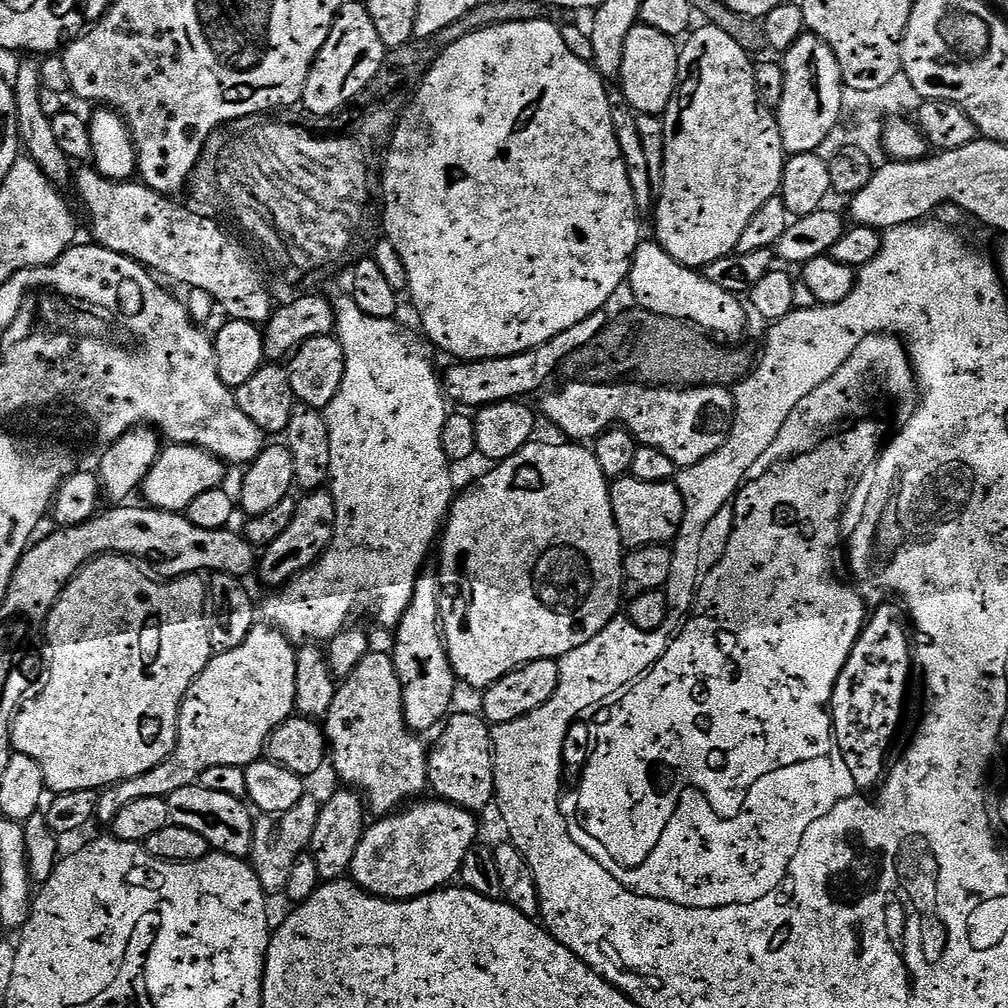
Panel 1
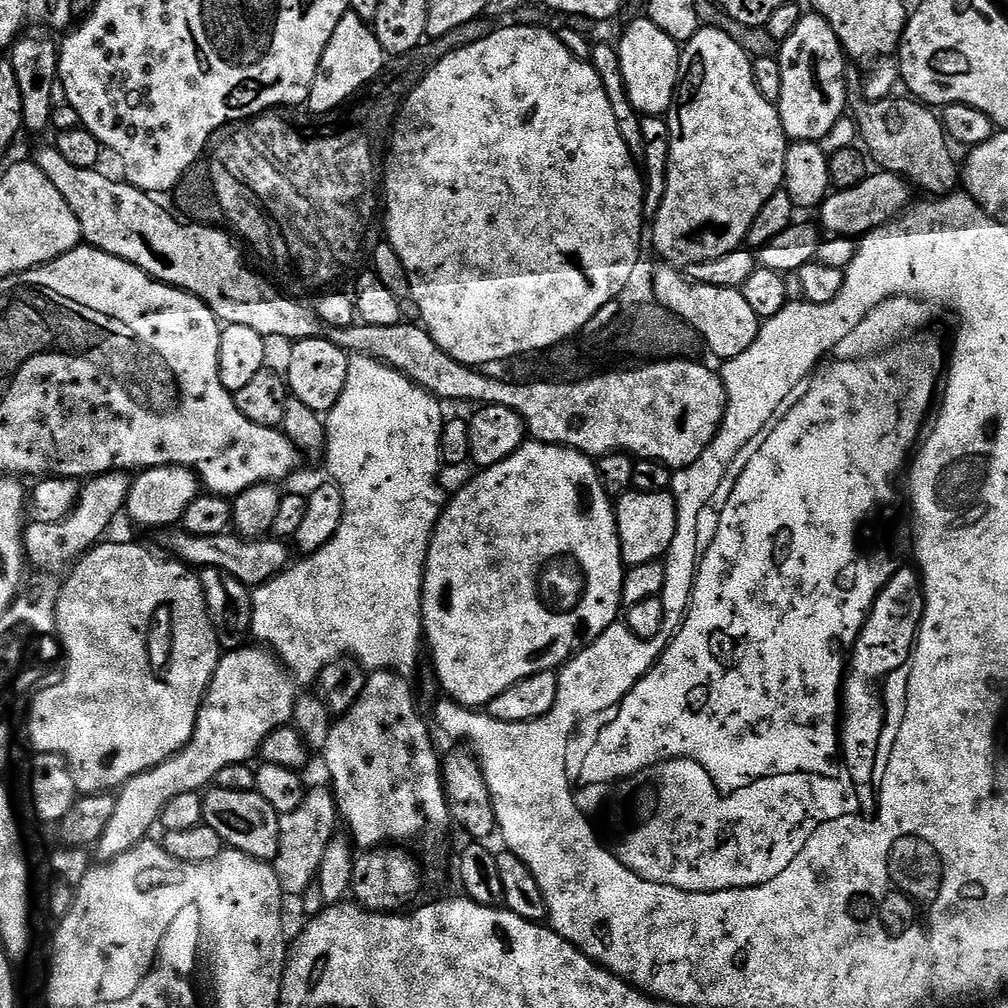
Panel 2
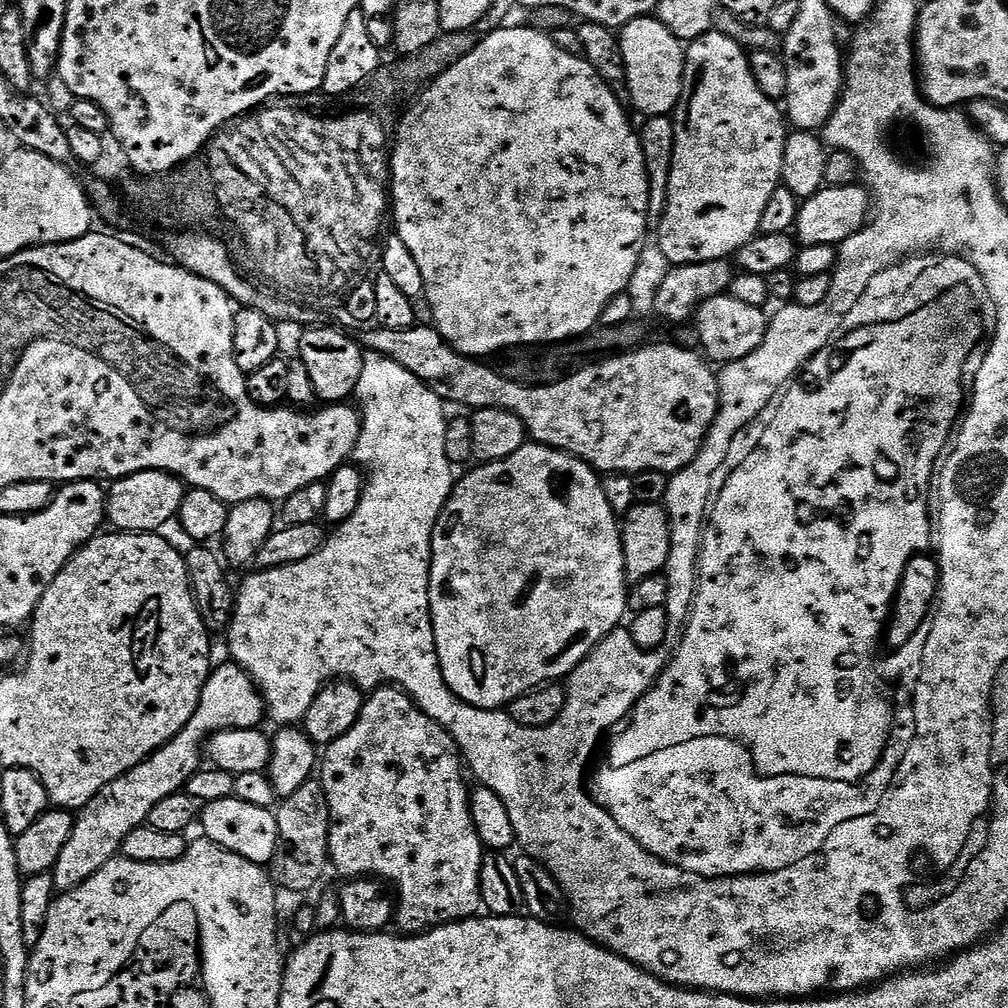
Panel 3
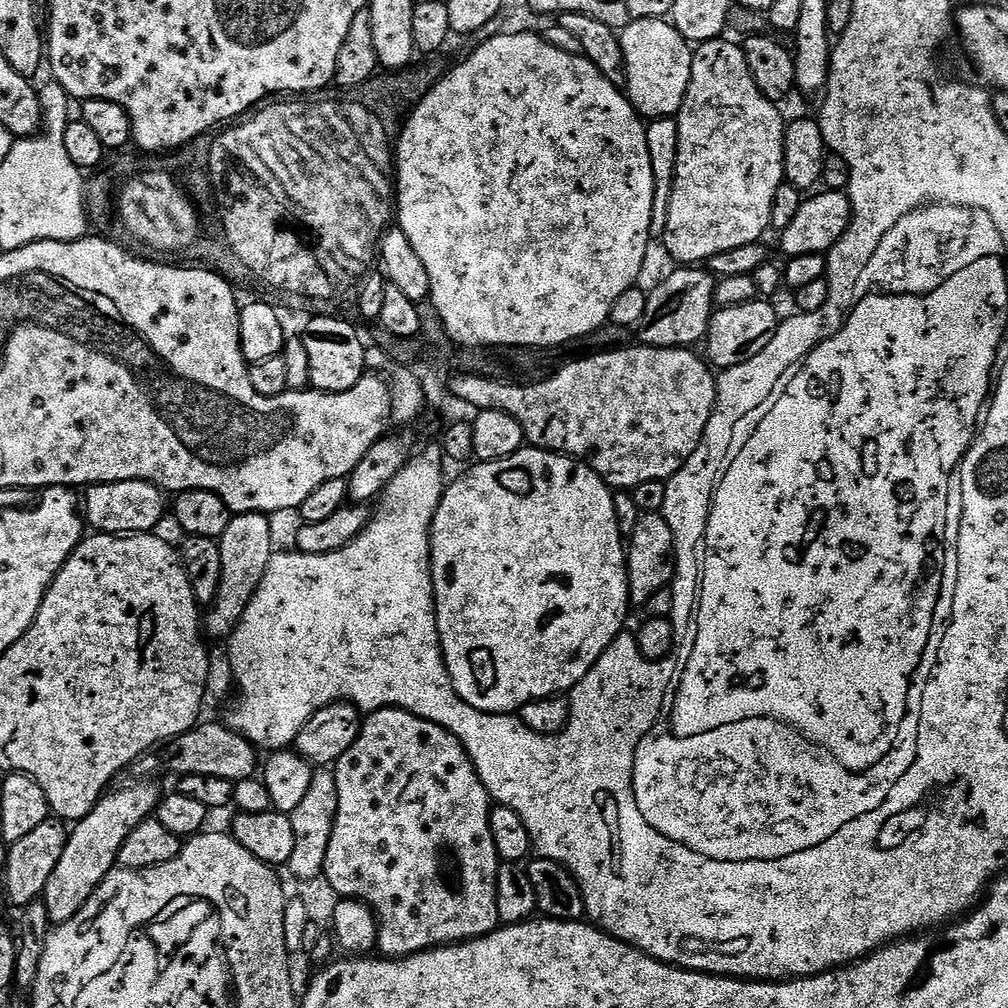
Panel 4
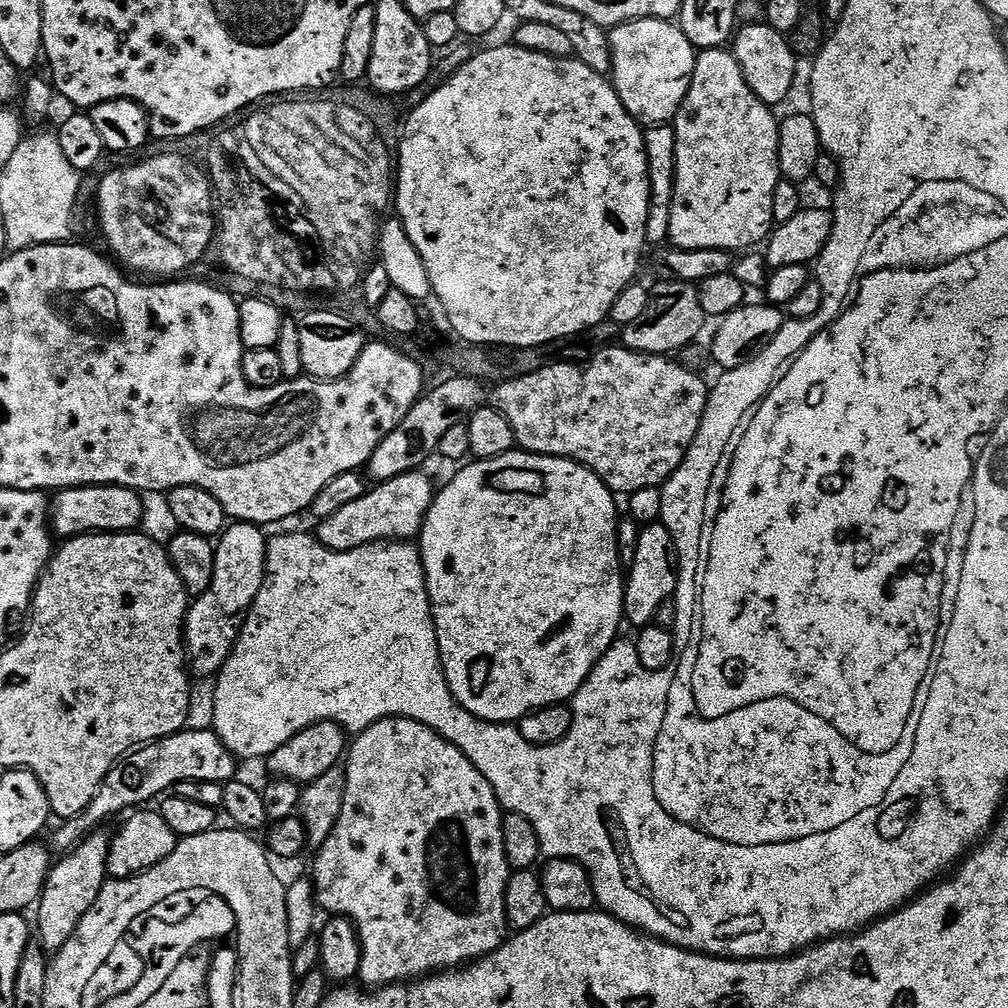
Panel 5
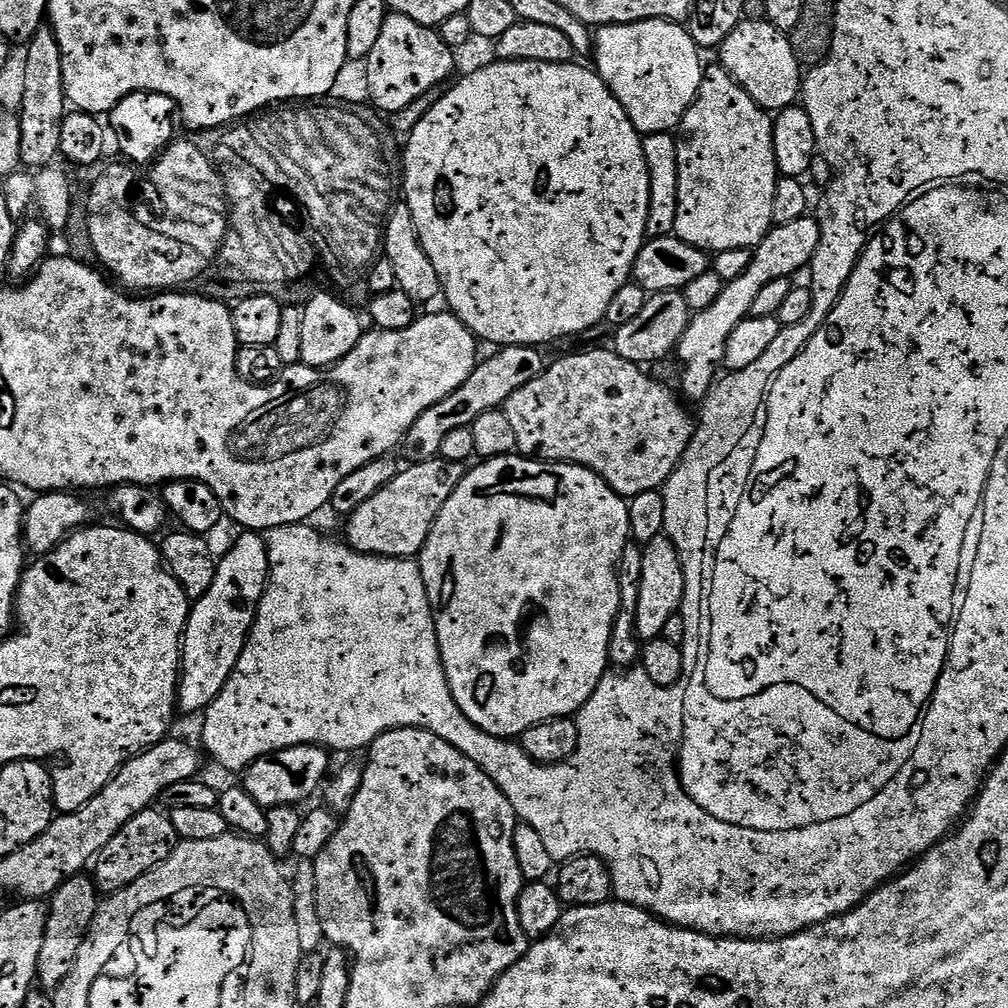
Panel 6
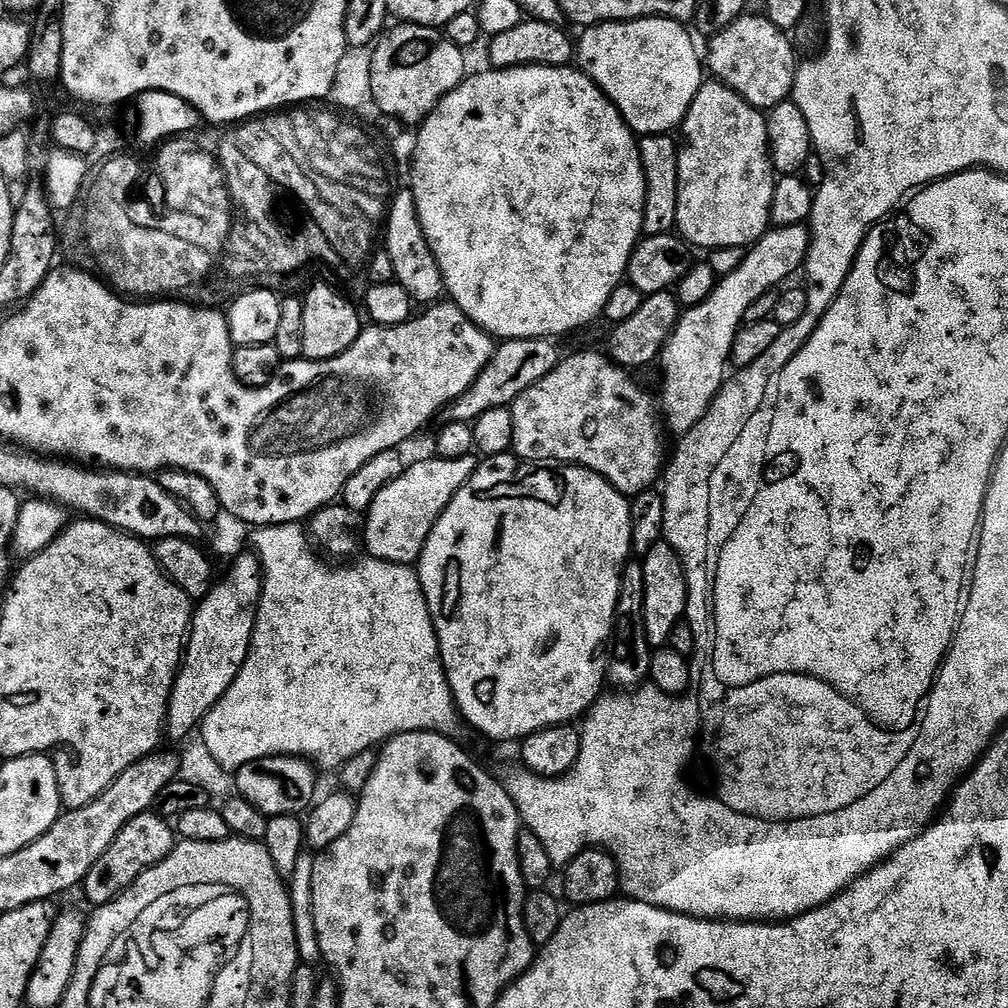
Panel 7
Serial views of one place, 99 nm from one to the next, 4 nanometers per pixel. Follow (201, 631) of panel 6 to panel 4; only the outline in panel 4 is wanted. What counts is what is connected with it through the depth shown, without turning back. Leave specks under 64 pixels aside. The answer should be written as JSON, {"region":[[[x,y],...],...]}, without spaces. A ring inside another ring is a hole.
{"region":[[[241,512],[233,515],[230,526],[226,526],[226,534],[218,541],[222,554],[222,578],[218,586],[216,599],[210,605],[212,613],[205,615],[202,628],[209,637],[220,642],[227,641],[232,631],[238,626],[246,606],[250,606],[250,598],[258,590],[262,582],[262,574],[266,574],[266,566],[274,554],[272,548],[272,524],[263,512]]]}

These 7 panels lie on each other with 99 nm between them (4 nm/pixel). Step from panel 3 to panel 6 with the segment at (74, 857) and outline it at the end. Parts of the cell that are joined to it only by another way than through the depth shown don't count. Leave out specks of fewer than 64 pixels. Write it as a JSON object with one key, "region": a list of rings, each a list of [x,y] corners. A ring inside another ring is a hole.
{"region":[[[88,874],[72,876],[59,890],[52,893],[47,906],[48,917],[42,938],[42,951],[38,953],[36,980],[41,989],[55,990],[70,974],[78,958],[78,950],[82,950],[82,942],[96,917],[98,907],[96,883]]]}

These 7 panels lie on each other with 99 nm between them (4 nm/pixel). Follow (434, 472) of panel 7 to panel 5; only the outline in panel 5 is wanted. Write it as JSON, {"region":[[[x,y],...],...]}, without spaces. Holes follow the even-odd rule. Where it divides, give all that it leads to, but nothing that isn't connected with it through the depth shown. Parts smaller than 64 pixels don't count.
{"region":[[[424,470],[407,472],[369,487],[362,498],[349,502],[343,510],[338,510],[338,514],[330,514],[330,518],[319,521],[314,529],[316,539],[335,552],[349,552],[358,550],[358,546],[377,544],[383,540],[408,542],[419,537],[434,495],[432,480],[426,473]]]}

